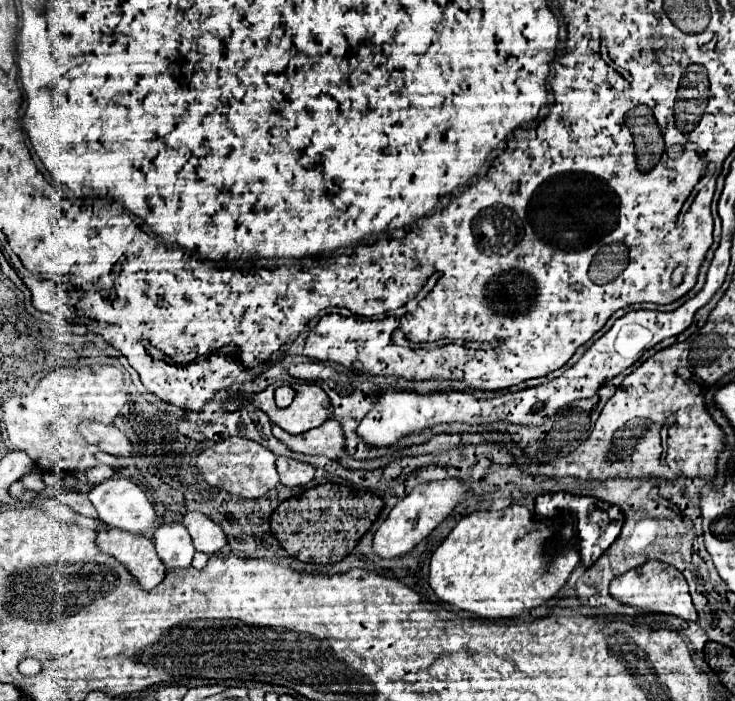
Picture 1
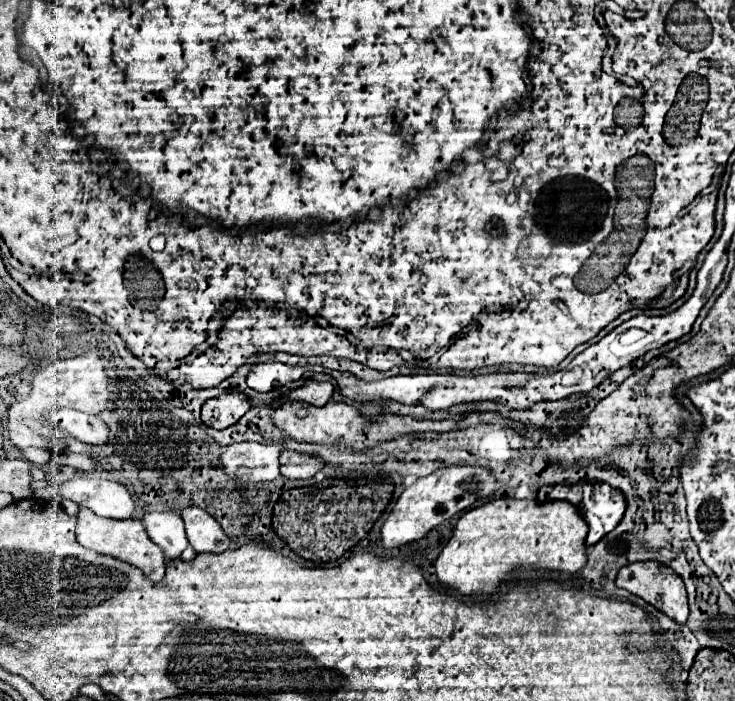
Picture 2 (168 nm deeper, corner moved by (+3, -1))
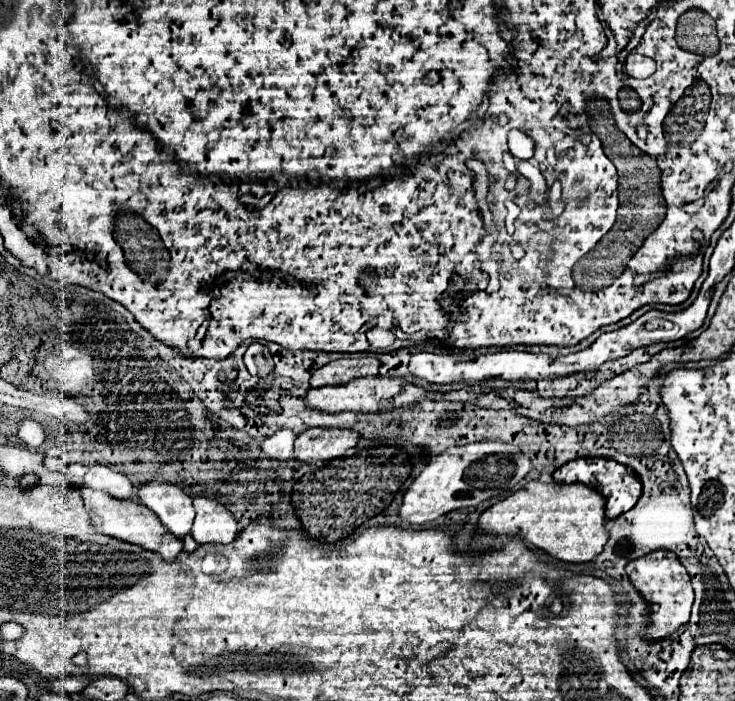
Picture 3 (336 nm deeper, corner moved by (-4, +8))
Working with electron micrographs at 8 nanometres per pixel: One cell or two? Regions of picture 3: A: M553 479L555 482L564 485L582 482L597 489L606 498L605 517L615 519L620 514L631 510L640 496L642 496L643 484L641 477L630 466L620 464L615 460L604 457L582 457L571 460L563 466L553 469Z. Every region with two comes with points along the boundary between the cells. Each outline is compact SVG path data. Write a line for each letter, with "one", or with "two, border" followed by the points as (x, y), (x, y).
A: one

